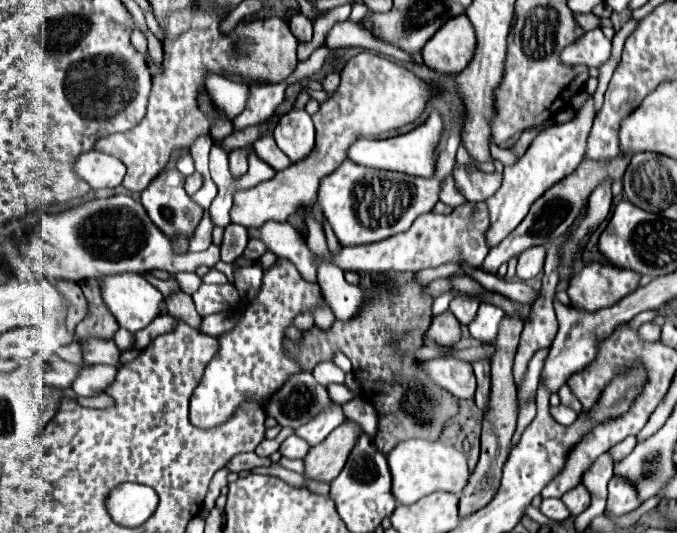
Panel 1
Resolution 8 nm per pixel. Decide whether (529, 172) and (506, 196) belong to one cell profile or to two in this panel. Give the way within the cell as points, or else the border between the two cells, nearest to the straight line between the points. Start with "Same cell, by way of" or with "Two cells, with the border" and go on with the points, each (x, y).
Same cell, by way of (521, 189)

